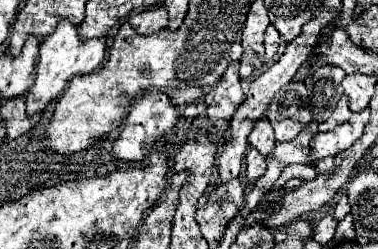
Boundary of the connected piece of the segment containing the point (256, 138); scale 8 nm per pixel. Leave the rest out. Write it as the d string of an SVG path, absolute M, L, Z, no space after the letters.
M260 119L260 121L254 125L254 129L252 129L250 137L248 137L248 143L250 143L250 147L258 149L264 157L270 155L270 151L274 149L276 139L274 139L272 125L270 125L268 119Z

